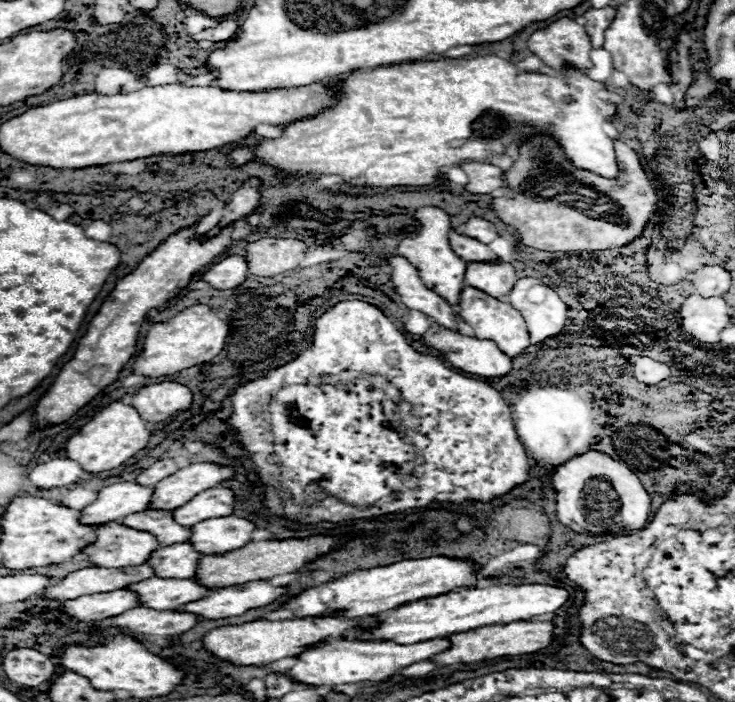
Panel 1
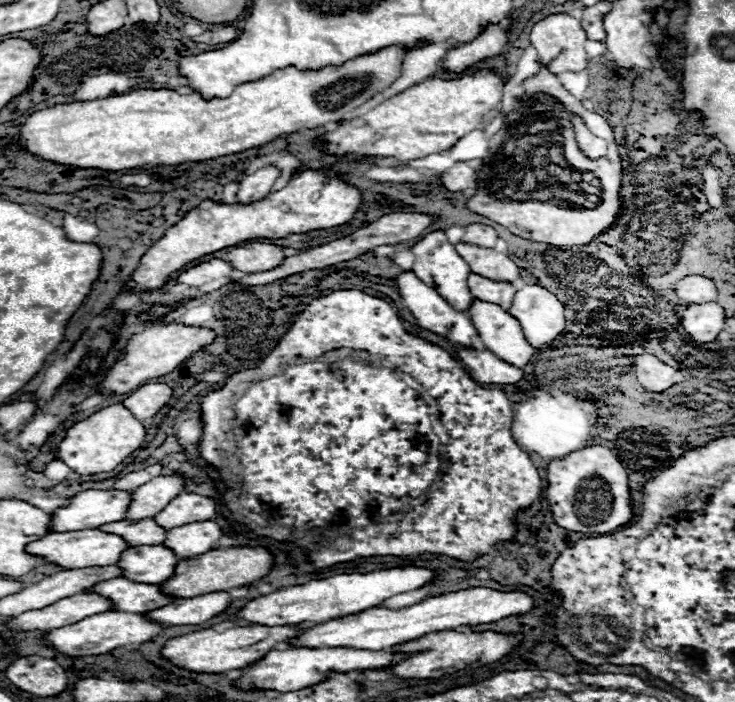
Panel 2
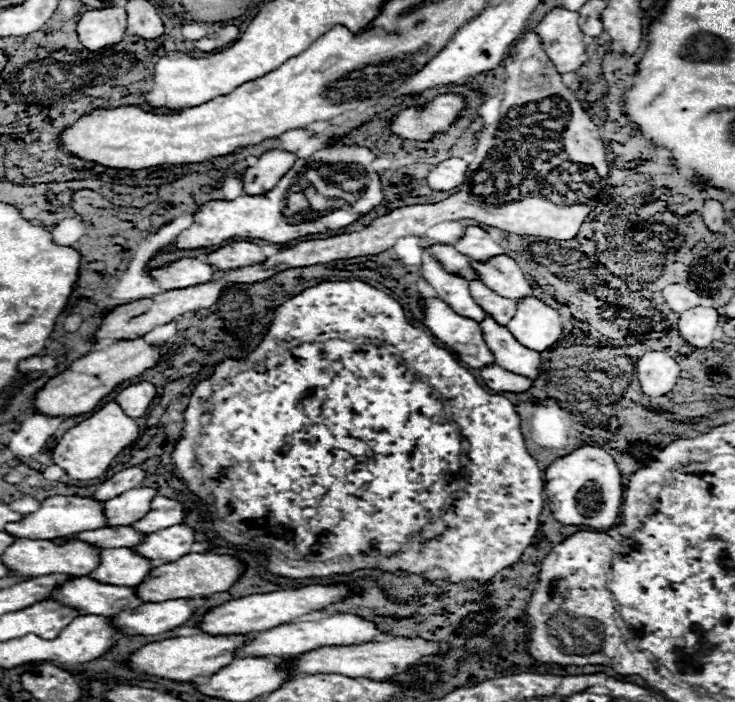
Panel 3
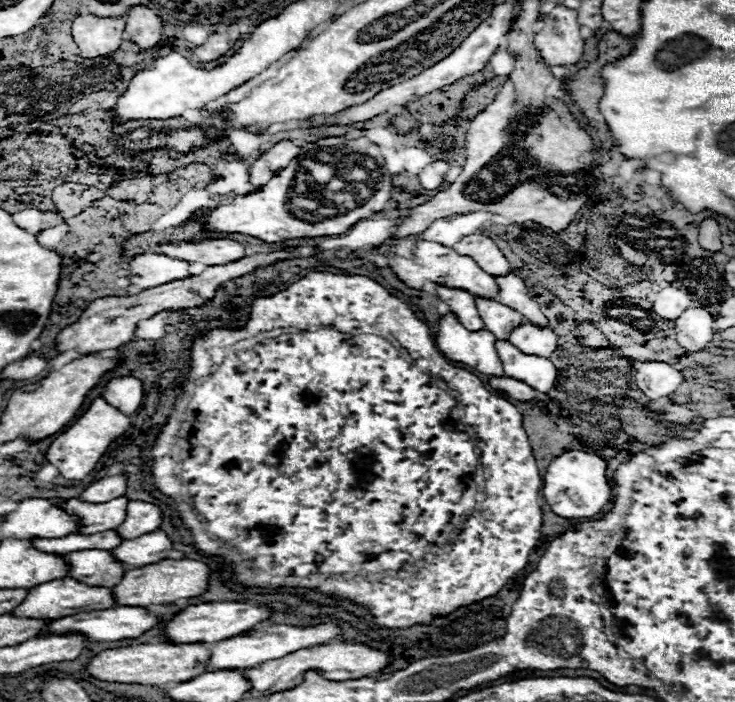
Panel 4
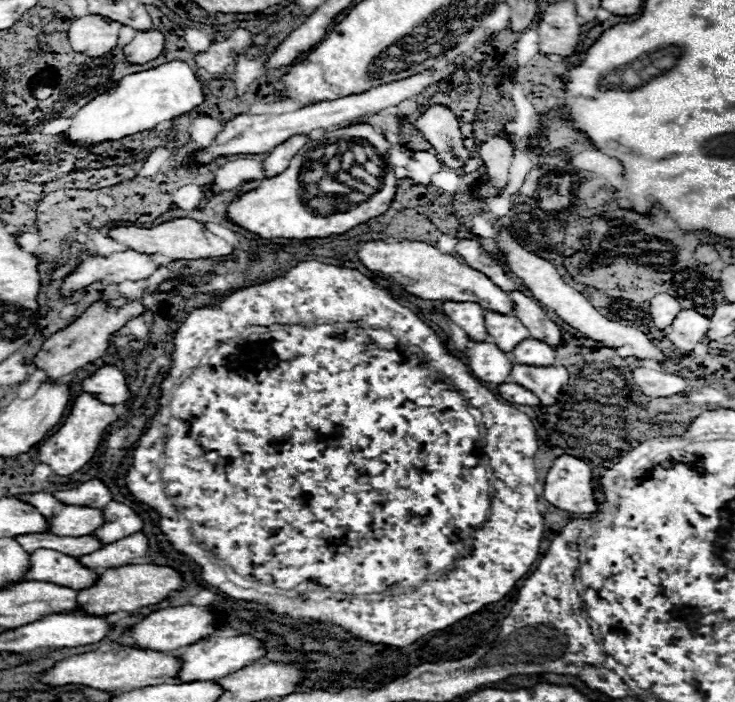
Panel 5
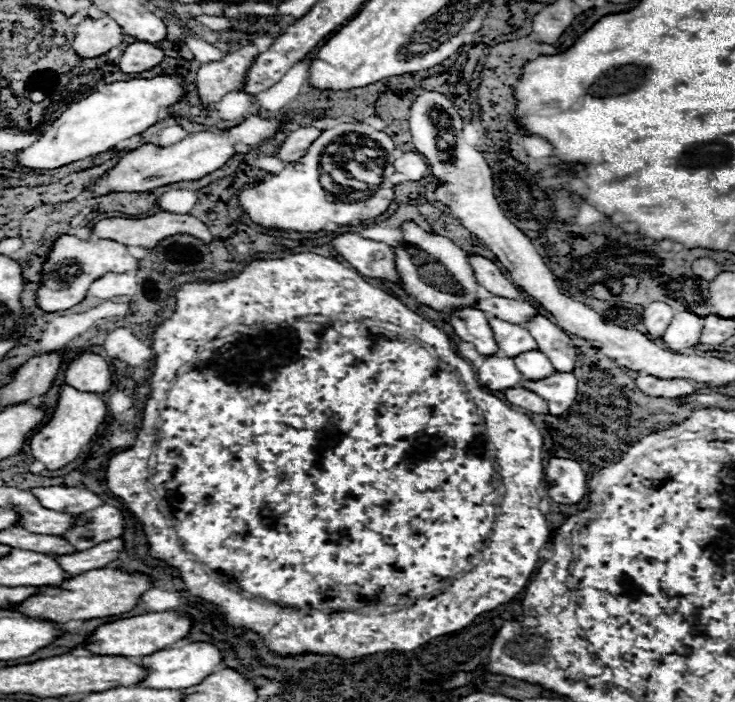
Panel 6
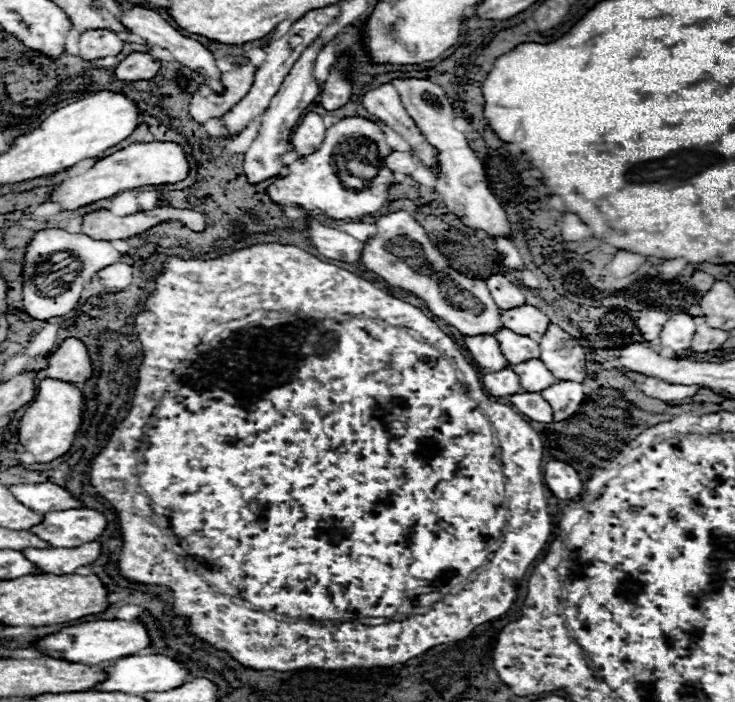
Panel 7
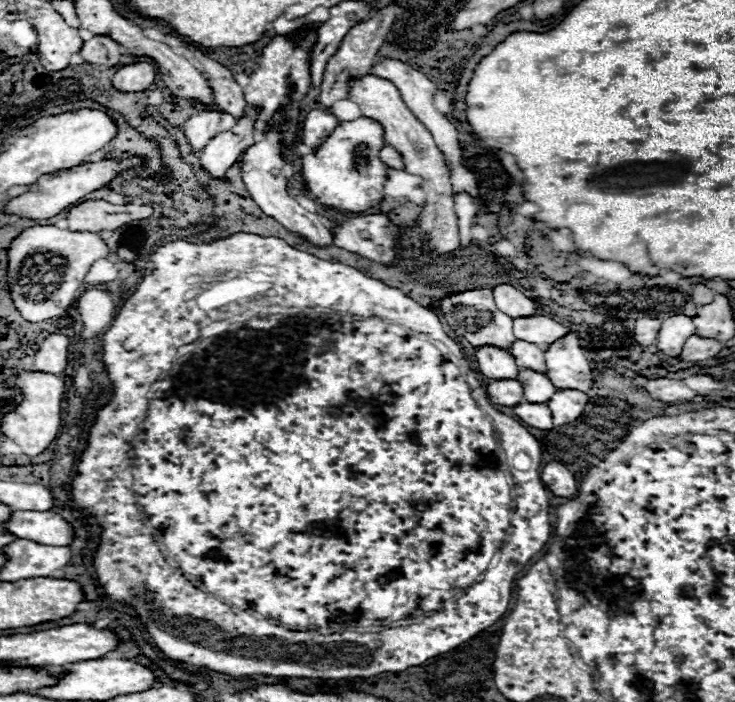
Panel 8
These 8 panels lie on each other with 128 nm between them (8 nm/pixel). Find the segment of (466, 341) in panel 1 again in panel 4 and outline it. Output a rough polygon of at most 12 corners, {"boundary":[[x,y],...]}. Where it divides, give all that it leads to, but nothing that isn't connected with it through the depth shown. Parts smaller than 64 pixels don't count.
{"boundary":[[490,376],[488,384],[516,400],[532,400],[536,390],[510,376]]}

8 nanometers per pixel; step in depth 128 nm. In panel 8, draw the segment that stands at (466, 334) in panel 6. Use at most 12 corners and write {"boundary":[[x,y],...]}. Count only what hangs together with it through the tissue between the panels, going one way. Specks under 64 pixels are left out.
{"boundary":[[496,346],[476,348],[486,378],[506,380],[518,374],[514,358]]}

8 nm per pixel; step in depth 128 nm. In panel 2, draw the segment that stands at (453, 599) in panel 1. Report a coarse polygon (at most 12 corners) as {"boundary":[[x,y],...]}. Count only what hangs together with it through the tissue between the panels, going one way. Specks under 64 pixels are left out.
{"boundary":[[466,588],[306,628],[294,648],[382,650],[536,608]]}

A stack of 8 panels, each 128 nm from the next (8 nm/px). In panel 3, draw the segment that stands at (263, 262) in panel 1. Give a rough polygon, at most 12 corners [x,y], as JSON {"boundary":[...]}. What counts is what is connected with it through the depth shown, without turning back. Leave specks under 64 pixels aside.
{"boundary":[[232,242],[206,256],[218,270],[264,262],[262,248]]}

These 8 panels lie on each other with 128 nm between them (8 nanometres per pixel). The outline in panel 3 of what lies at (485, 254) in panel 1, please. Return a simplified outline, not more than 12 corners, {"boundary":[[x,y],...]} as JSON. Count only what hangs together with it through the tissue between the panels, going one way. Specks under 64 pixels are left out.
{"boundary":[[506,254],[470,260],[500,296],[532,294],[524,272]]}

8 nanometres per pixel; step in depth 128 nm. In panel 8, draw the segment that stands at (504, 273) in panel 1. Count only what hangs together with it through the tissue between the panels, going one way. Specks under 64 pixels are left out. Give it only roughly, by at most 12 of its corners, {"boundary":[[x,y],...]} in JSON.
{"boundary":[[516,340],[510,346],[518,368],[546,372],[544,350]]}

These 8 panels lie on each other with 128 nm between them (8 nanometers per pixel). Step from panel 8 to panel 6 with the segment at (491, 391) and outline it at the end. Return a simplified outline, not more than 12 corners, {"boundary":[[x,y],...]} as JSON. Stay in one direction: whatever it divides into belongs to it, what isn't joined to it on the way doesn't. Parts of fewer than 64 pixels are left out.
{"boundary":[[502,354],[484,358],[476,370],[490,390],[516,388],[522,374]]}

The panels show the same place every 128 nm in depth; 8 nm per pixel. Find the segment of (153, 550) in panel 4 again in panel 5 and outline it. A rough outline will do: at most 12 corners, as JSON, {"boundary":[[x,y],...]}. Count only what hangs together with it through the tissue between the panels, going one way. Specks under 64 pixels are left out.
{"boundary":[[136,532],[80,556],[96,568],[120,568],[148,554],[148,538]]}

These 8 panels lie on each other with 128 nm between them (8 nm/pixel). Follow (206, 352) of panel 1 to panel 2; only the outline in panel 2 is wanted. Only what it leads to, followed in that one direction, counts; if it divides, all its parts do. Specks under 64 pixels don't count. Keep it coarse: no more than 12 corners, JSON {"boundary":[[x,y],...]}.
{"boundary":[[152,324],[130,338],[100,390],[126,394],[174,372],[210,328]]}

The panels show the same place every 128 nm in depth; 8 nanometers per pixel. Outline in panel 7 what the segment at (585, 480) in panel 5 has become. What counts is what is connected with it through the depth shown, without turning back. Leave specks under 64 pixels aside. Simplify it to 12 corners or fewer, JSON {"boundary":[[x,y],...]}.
{"boundary":[[552,460],[544,482],[560,500],[580,496],[580,474],[570,464]]}

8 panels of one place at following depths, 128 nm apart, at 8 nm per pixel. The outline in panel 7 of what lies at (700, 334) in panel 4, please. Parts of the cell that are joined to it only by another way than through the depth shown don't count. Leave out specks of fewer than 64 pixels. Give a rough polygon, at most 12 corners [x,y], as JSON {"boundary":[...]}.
{"boundary":[[676,314],[660,332],[660,346],[690,348],[694,316]]}

